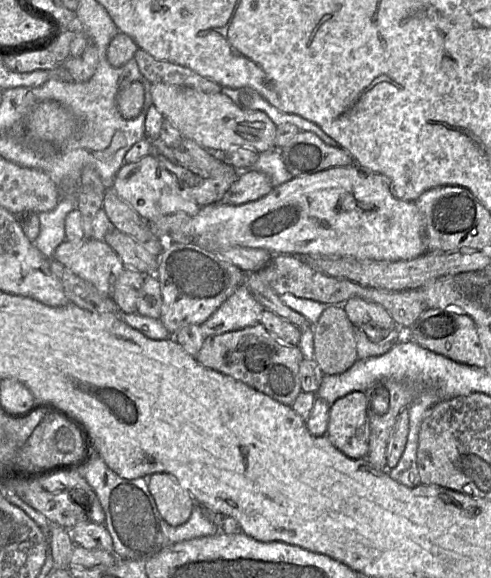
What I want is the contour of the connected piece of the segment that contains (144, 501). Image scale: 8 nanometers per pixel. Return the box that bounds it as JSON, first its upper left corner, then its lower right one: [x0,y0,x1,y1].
[73,449,219,559]

